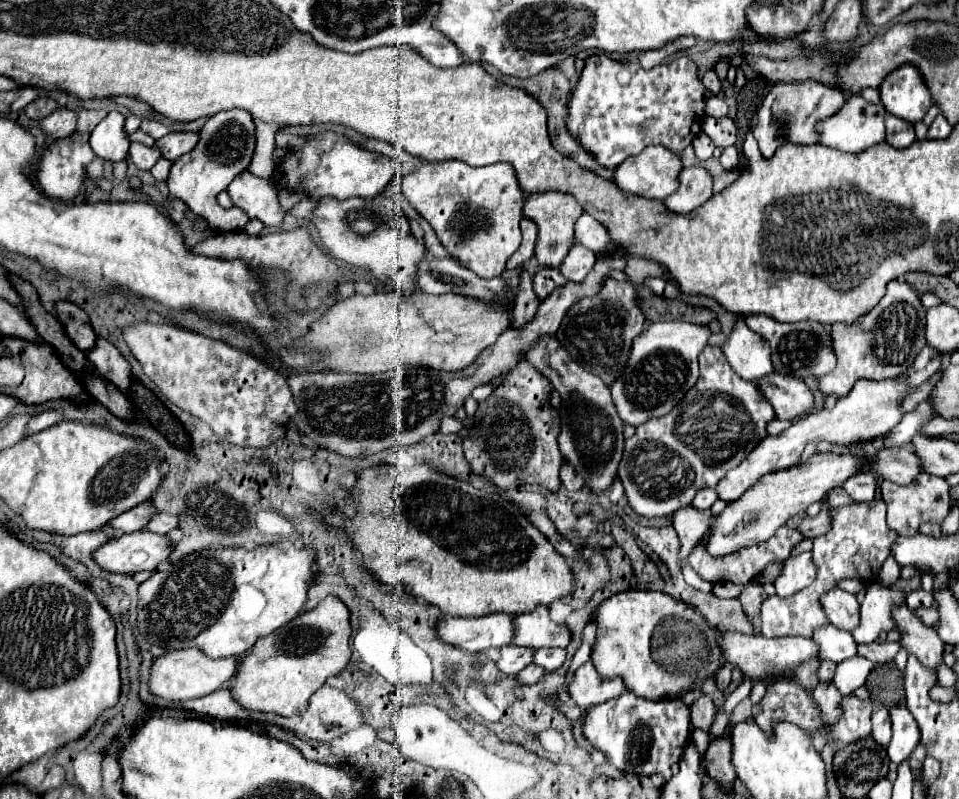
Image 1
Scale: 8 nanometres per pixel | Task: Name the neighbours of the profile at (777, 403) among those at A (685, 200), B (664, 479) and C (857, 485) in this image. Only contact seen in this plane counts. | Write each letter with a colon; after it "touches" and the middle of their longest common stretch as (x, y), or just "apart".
A: apart
B: touches (769, 402)
C: apart

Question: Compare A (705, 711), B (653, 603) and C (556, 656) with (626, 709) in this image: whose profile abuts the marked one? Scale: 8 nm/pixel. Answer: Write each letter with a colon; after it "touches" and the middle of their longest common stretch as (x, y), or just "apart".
A: touches (690, 718)
B: touches (652, 700)
C: apart

